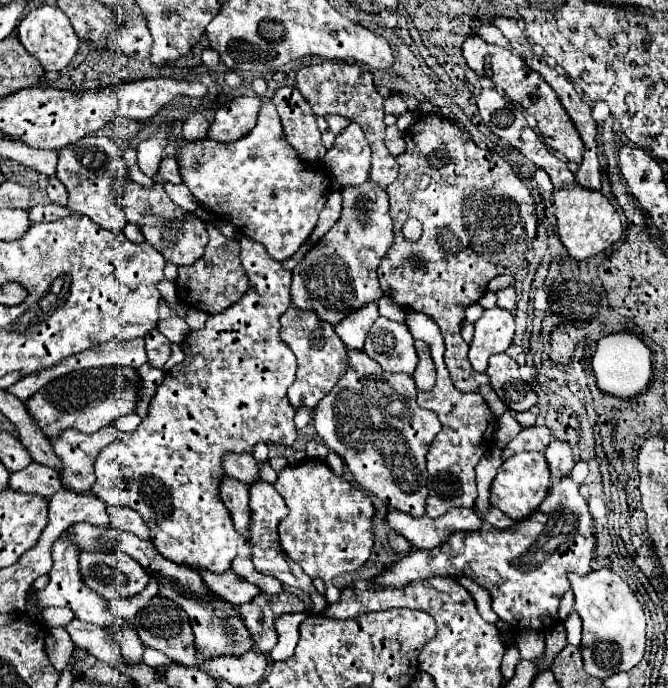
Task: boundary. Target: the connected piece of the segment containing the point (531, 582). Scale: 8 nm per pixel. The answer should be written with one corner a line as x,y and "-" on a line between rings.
565,477
565,481
559,481
557,485
551,487
549,495
545,501
539,505
539,509
525,521
519,521
513,529
497,531
493,525
483,523
481,529
473,533
453,533
445,543
433,549
413,549
409,557
403,557
401,561
393,561
387,565
387,571
377,577
381,585
405,585
409,581
417,579
427,579
435,575
449,575
449,577
459,577
467,575
473,581
477,581
481,587
485,587
491,593
493,599
493,611
505,619
509,625
517,629
549,629
553,627
559,617
557,617
557,607
563,597
563,593
569,589
569,579
567,573
579,573
587,575
591,571
589,561
591,561
591,551
595,547
595,537
591,535
591,513
587,509
585,497
579,493
579,487

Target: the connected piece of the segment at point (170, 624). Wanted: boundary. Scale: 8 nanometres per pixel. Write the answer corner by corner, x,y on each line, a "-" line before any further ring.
153,597
133,619
133,627
137,629
137,635
139,639
143,641
145,647
151,647
151,649
157,649
161,653
165,653
171,661
175,663
181,663
185,667
197,667
199,665
199,651
195,647
195,637
193,637
193,631
191,631
191,625
189,625
189,617
187,613
177,605
173,603
171,599
167,597

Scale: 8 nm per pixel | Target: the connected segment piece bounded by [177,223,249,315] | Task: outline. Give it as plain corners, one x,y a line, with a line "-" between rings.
207,223
207,233
209,233
209,243
201,261
195,261
193,265
187,265
187,267
179,267
177,293
179,293
179,299
185,301
189,307
195,307
213,315
235,305
245,295
245,291
249,289
249,277
239,259
239,253
241,253
239,241
227,239
211,223

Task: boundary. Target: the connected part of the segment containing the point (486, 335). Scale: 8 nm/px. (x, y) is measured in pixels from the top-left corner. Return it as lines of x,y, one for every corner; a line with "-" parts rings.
493,307
483,311
481,319
475,323
475,335
469,343
469,361
475,371
485,373
487,361
495,353
505,353
513,341
515,323
509,311

